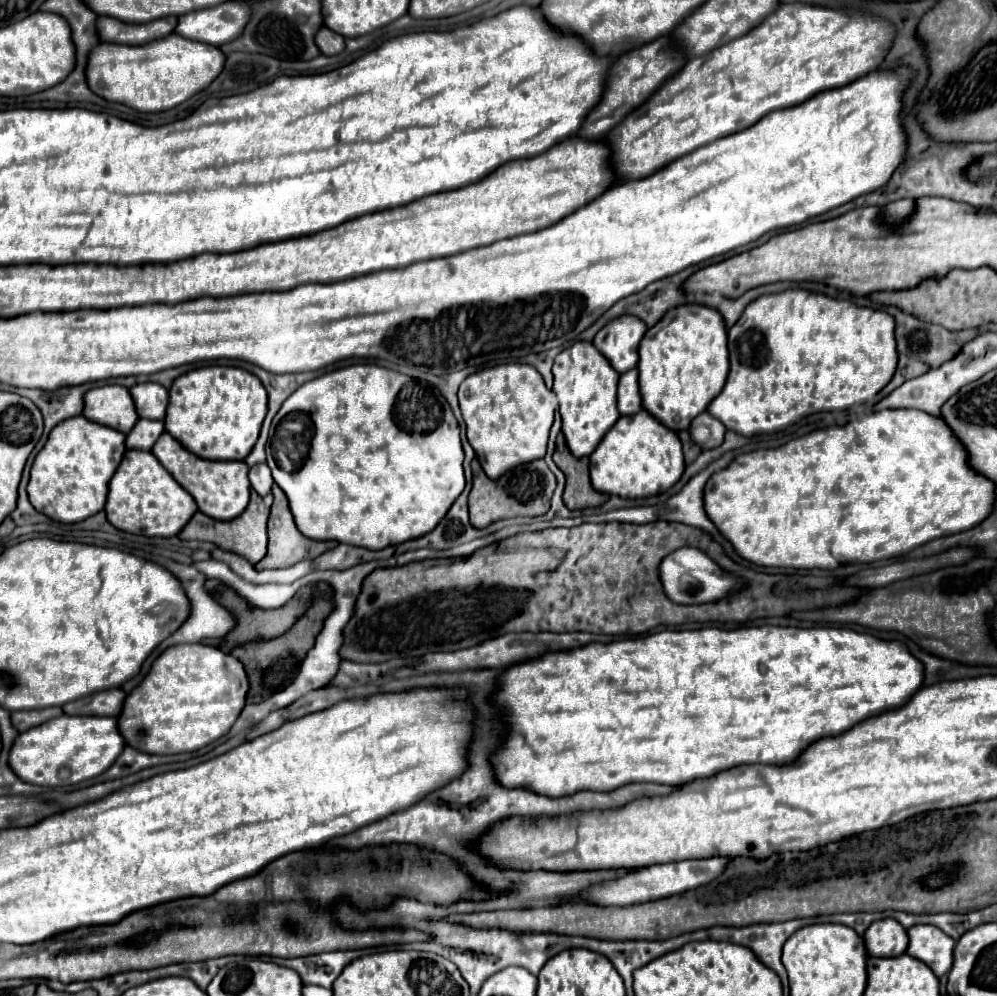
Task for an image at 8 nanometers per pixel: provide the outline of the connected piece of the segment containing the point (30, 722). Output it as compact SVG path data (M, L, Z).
M48 707L48 709L34 709L34 711L16 711L16 713L12 713L12 723L22 733L22 731L28 731L30 727L36 727L36 725L42 725L44 721L50 721L52 717L60 717L62 713L64 713L62 707Z

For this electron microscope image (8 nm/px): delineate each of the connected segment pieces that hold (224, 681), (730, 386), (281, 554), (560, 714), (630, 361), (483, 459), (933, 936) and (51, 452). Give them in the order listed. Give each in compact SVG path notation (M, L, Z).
M174 645L168 647L152 665L150 673L144 681L128 695L124 703L124 713L120 713L120 733L126 739L126 745L154 755L172 755L172 753L186 753L196 751L230 731L236 723L238 715L246 705L250 683L244 671L244 665L228 655L222 653L218 647L210 645Z
M802 289L762 295L748 303L742 317L728 331L728 349L728 381L706 411L726 429L744 437L782 431L812 413L838 411L866 403L892 379L898 361L894 321L888 313L856 307L848 301L836 301Z
M272 485L272 493L274 493L274 505L272 505L272 511L270 511L270 521L268 521L268 553L262 561L256 563L258 569L278 569L278 567L292 567L296 565L298 561L304 561L304 559L316 559L320 553L336 547L338 543L336 541L314 541L314 539L308 539L304 537L296 525L294 525L294 519L292 519L292 513L290 513L290 507L288 507L288 499L284 495L284 491L278 487L278 485Z
M704 627L696 631L662 631L638 639L624 639L612 643L590 643L586 647L578 647L562 653L546 653L540 659L516 663L500 675L500 691L496 693L496 701L504 707L504 719L510 725L508 741L504 749L496 751L492 757L496 779L504 787L528 787L536 793L548 797L572 795L582 789L592 791L612 791L620 785L634 781L652 781L664 785L684 785L692 779L712 777L720 771L738 767L738 765L790 765L794 763L802 751L806 751L812 743L824 737L836 737L852 729L864 719L882 715L886 711L900 709L910 701L910 697L924 685L924 665L910 653L906 643L902 641L884 641L870 633L856 633L854 629L844 627L740 627L740 629L718 629Z
M624 315L604 325L592 343L618 373L626 373L638 365L638 345L644 333L646 325L638 317Z
M508 363L472 373L462 381L458 401L466 423L468 443L490 479L498 479L506 471L546 455L556 399L532 365Z
M914 925L908 929L908 955L924 961L936 977L942 977L952 967L952 951L956 941L940 931L936 925Z
M82 415L56 425L30 469L28 497L32 505L60 523L78 523L102 511L106 505L108 483L126 451L124 437L124 433L88 421Z

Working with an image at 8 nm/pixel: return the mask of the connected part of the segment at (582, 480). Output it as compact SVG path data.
M562 435L556 441L554 463L566 475L564 505L570 511L586 509L586 507L600 507L602 503L608 501L610 495L596 493L596 489L592 489L592 483L590 483L590 477L588 477L588 457L584 457L584 459L572 457Z

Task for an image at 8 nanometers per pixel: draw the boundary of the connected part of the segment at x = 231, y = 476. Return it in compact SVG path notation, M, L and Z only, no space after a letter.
M162 433L152 447L156 459L164 465L164 469L194 497L198 509L212 519L228 521L238 517L250 499L250 481L248 481L248 465L244 461L208 461L196 457L188 449L184 449L172 435Z

